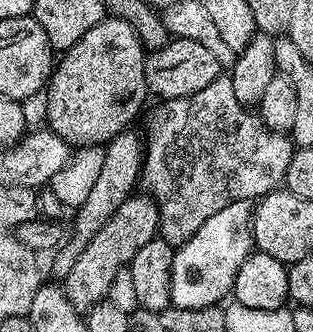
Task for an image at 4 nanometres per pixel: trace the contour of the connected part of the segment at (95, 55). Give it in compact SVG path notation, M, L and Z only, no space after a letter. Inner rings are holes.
M106 16L98 24L94 24L94 28L90 28L90 32L86 32L86 36L82 36L82 40L78 40L78 44L74 44L69 50L63 51L62 57L64 58L55 63L52 71L52 76L48 80L46 87L46 95L48 99L44 102L44 110L48 113L48 122L46 122L47 129L53 130L56 135L59 136L64 142L68 143L69 147L79 148L81 146L104 146L112 141L113 138L117 138L118 135L125 133L129 129L128 126L136 117L141 114L145 109L144 97L149 97L149 91L147 88L146 76L144 75L144 62L145 62L146 49L144 48L141 40L135 34L134 28L126 22L126 20Z

